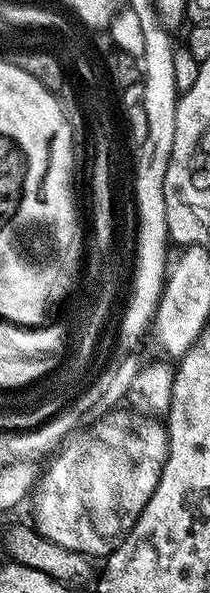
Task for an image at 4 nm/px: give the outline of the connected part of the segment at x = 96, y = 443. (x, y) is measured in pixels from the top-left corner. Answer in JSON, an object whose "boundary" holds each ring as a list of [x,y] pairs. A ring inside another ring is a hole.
{"boundary":[[[133,408],[102,413],[97,422],[78,429],[52,455],[53,463],[44,467],[31,498],[32,525],[47,540],[59,544],[59,548],[86,556],[108,556],[129,535],[143,508],[147,508],[147,500],[151,500],[151,492],[155,492],[161,479],[168,447],[169,431],[160,417],[138,413]]]}

